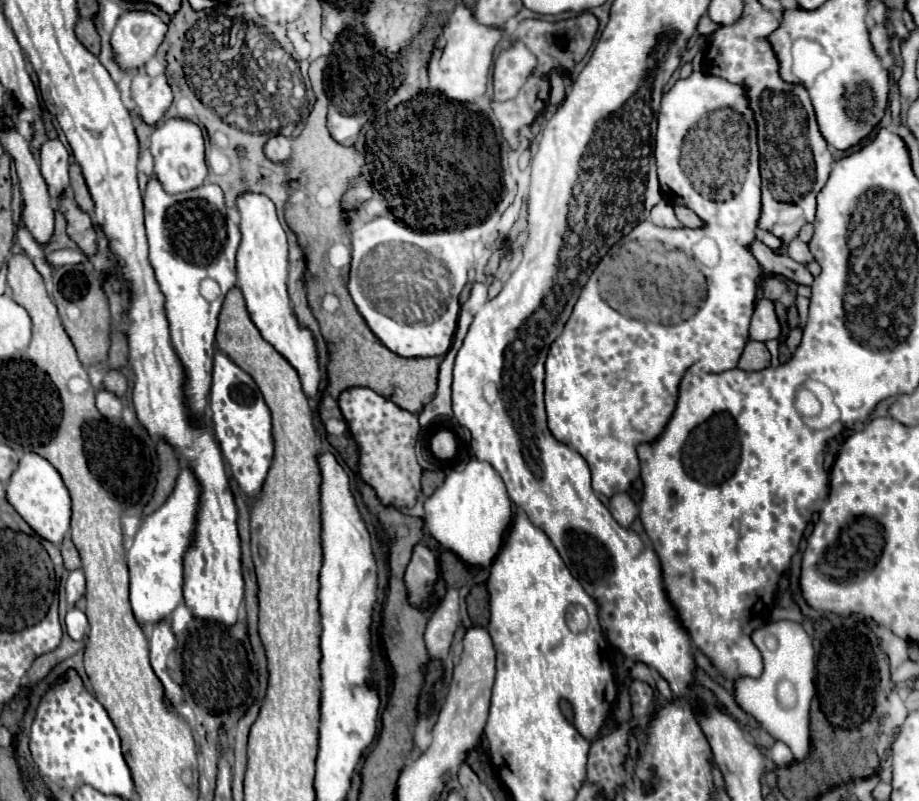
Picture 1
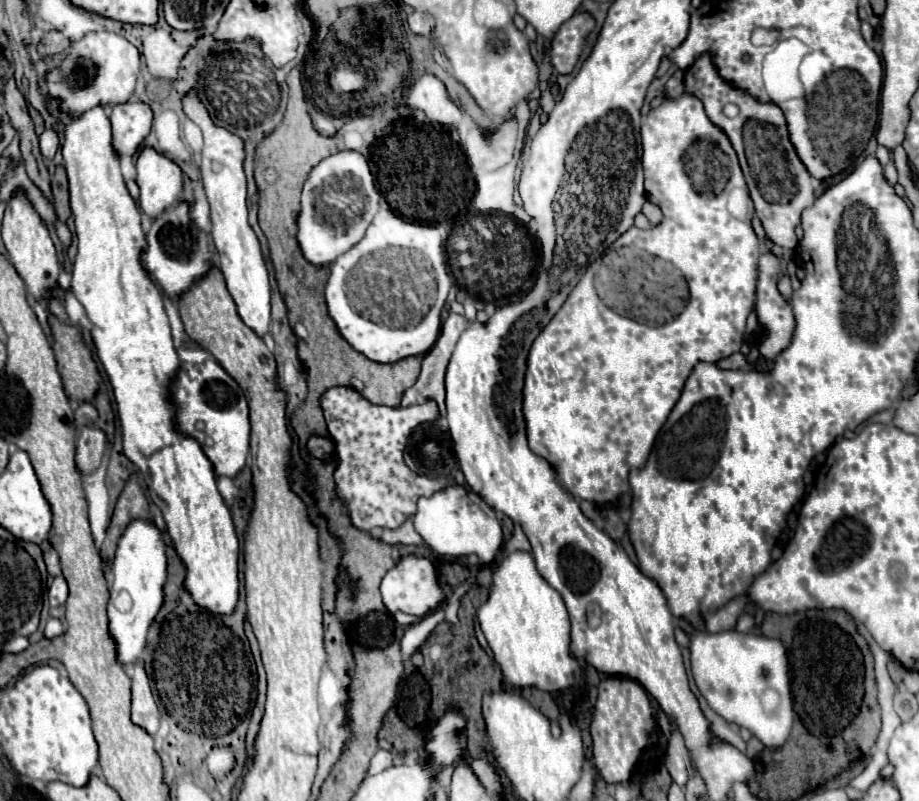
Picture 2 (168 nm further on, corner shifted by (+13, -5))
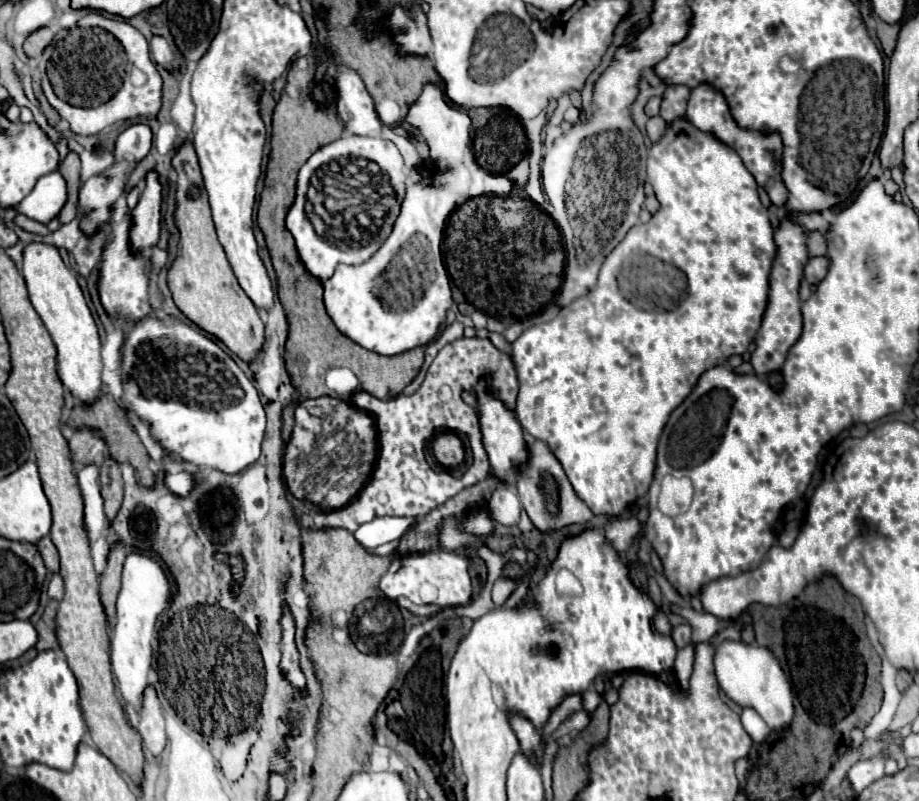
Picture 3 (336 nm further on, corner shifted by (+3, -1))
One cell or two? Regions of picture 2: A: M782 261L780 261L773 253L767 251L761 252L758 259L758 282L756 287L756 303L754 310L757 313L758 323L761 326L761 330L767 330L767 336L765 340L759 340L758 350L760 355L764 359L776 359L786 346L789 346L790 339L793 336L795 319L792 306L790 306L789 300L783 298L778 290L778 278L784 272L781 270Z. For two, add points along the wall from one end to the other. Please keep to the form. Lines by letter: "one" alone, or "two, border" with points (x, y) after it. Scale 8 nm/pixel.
A: one

